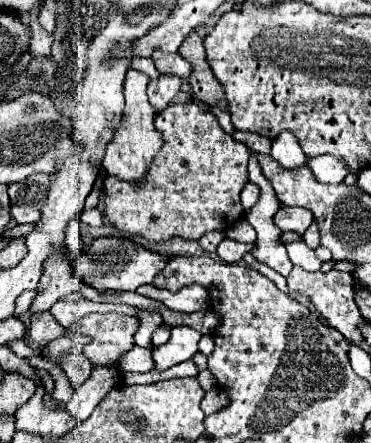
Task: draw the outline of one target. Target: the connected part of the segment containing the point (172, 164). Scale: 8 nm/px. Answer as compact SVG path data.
M181 103L171 105L155 117L155 127L163 135L165 145L163 151L155 157L151 171L147 173L145 185L135 187L133 183L125 183L119 179L105 177L105 217L121 231L131 237L143 237L149 243L163 243L173 237L181 239L201 239L209 231L225 231L231 223L243 219L245 211L239 201L239 193L249 183L247 161L249 153L247 147L227 135L217 117L207 109L199 107L197 103Z

